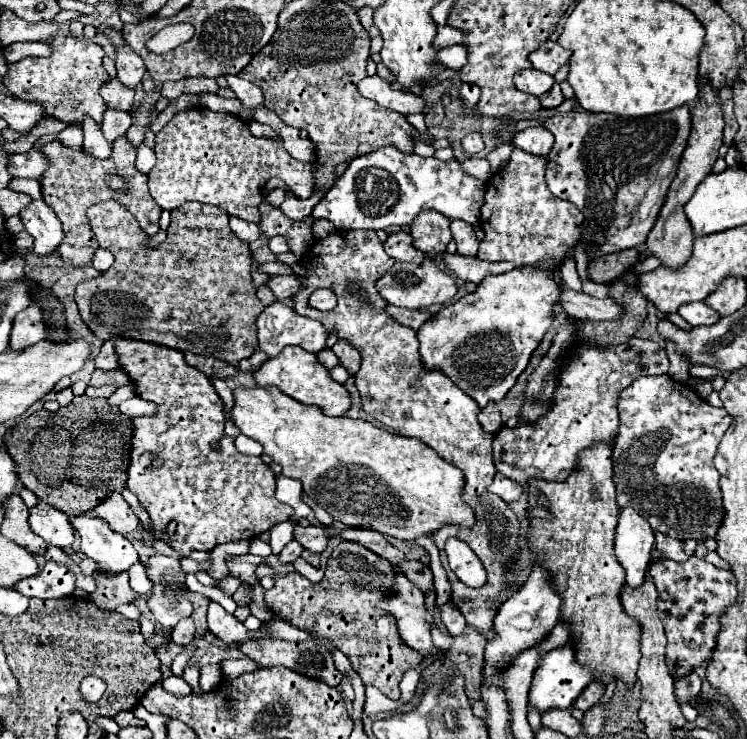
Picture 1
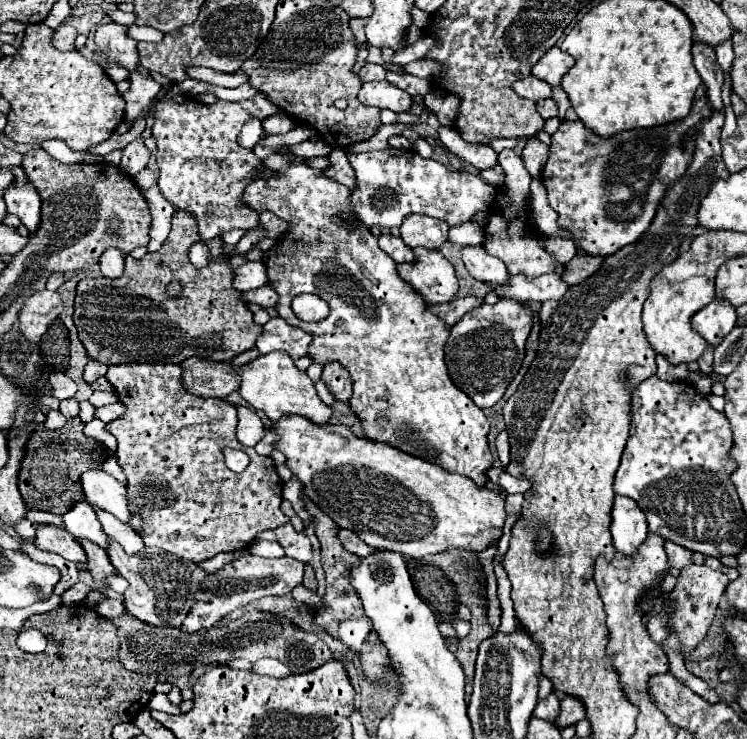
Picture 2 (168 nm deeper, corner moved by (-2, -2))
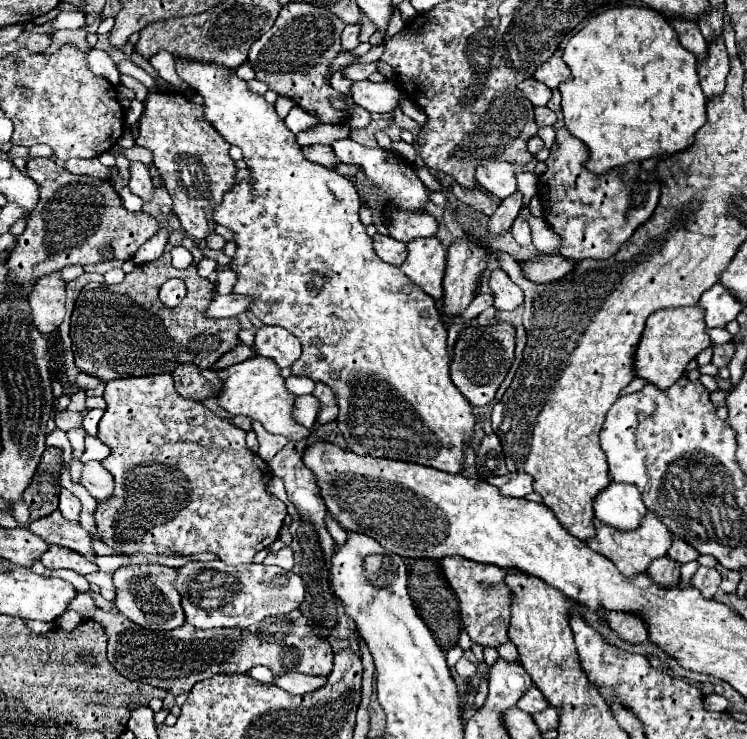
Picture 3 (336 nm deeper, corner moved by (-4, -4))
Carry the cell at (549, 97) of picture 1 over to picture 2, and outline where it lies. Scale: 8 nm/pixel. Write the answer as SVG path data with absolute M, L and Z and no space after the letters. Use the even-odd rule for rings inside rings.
M552 98L538 102L538 104L536 104L536 110L538 110L538 114L540 114L544 120L550 120L550 118L556 118L556 116L558 116L558 106L556 106L556 102L554 102Z

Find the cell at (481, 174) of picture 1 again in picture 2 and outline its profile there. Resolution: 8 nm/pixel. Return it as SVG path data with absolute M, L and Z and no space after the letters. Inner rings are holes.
M497 164L494 168L480 171L480 176L494 187L500 187L504 182L504 172L502 167Z

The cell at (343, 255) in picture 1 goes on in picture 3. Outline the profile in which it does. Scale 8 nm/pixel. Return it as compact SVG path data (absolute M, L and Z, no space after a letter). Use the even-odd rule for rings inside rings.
M178 58L176 60L176 72L198 94L204 96L204 106L206 106L206 110L204 110L206 114L204 116L212 122L214 128L218 128L218 132L230 144L236 144L236 146L242 148L244 160L246 160L248 168L252 170L248 180L238 182L232 190L228 190L224 194L222 204L218 204L216 212L214 212L214 222L216 224L228 226L230 230L236 232L238 252L232 258L232 270L238 274L238 282L236 282L234 294L250 294L256 300L250 310L264 324L282 326L282 328L292 332L302 342L304 354L296 360L296 364L292 364L292 374L308 376L314 382L326 382L326 384L330 384L334 388L336 398L338 398L338 406L340 406L340 414L338 414L336 422L338 422L338 428L342 430L342 434L344 434L344 438L348 442L348 450L352 450L356 454L378 456L378 458L416 462L416 464L432 466L432 468L448 472L448 474L460 474L464 470L464 462L466 462L466 456L464 456L466 446L472 446L476 416L472 414L470 402L460 394L460 390L450 380L450 356L448 356L448 350L446 350L446 338L448 338L446 326L440 320L440 314L436 310L436 302L420 286L416 286L398 266L382 262L380 256L374 252L374 242L366 234L366 226L360 222L360 216L358 216L360 198L358 198L358 192L354 188L354 182L344 178L344 176L340 176L338 172L334 172L330 168L324 168L320 164L314 164L314 162L306 160L302 156L302 148L296 142L296 134L290 132L286 128L286 124L278 118L274 106L268 104L264 100L264 96L250 92L246 82L240 80L234 70L226 70L224 66L218 66L218 64L204 64L204 62L196 62L196 60Z

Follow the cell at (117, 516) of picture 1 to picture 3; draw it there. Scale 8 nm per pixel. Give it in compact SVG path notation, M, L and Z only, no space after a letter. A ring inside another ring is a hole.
M100 462L84 464L80 482L88 490L88 494L98 502L104 502L114 494L114 476Z

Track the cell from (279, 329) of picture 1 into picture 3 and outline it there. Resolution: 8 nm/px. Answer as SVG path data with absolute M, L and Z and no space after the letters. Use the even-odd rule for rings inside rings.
M262 326L256 332L254 348L260 356L274 358L280 368L292 366L302 354L300 340L282 326Z

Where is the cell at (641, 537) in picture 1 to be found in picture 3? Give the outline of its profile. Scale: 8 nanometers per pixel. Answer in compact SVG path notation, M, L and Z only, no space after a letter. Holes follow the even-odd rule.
M610 482L602 496L596 496L594 512L596 518L606 526L612 526L620 532L632 532L646 516L646 506L636 488L630 484Z

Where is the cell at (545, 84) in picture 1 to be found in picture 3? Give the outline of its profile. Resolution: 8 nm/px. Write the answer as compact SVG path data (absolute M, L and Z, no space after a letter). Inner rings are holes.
M528 78L528 80L520 82L518 88L524 92L524 96L526 96L534 106L546 106L548 100L550 100L550 96L552 96L550 88L544 86L544 84L540 84L540 82L534 80L534 78Z

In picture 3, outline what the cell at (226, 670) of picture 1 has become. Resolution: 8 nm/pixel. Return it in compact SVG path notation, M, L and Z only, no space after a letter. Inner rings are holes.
M286 672L286 674L276 674L274 676L274 682L282 688L282 690L286 690L286 692L290 692L290 694L306 694L306 692L310 692L310 690L314 690L314 688L318 688L320 684L324 684L324 680L326 678L316 678L316 676L304 676L304 674L298 674L298 672Z

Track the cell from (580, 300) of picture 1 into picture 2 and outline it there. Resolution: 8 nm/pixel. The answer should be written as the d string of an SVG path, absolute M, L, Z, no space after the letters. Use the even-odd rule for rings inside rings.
M542 274L538 278L526 278L526 276L510 276L510 286L494 286L496 294L500 298L516 298L516 300L560 300L566 292L566 284L560 280L560 276L554 274Z

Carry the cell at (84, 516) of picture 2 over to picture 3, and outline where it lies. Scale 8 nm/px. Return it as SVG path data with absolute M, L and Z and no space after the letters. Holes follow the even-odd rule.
M60 490L60 506L58 510L62 512L62 516L70 522L78 522L80 520L80 512L82 512L82 504L80 500L70 492L70 490Z

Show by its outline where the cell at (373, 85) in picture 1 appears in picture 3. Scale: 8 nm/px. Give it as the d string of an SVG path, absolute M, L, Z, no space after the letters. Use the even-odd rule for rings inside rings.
M362 80L352 84L352 100L366 108L368 112L392 112L398 108L402 98L402 88L394 80L386 80L382 84Z

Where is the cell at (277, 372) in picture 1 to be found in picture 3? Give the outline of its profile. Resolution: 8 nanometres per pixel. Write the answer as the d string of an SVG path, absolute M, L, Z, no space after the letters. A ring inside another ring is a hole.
M254 356L250 360L236 364L236 366L220 370L220 378L224 380L224 386L218 396L218 402L232 416L246 414L252 420L262 422L262 426L270 434L282 434L288 440L306 440L310 436L310 428L298 424L292 416L296 396L292 392L288 392L286 378L280 374L280 366L272 358Z

